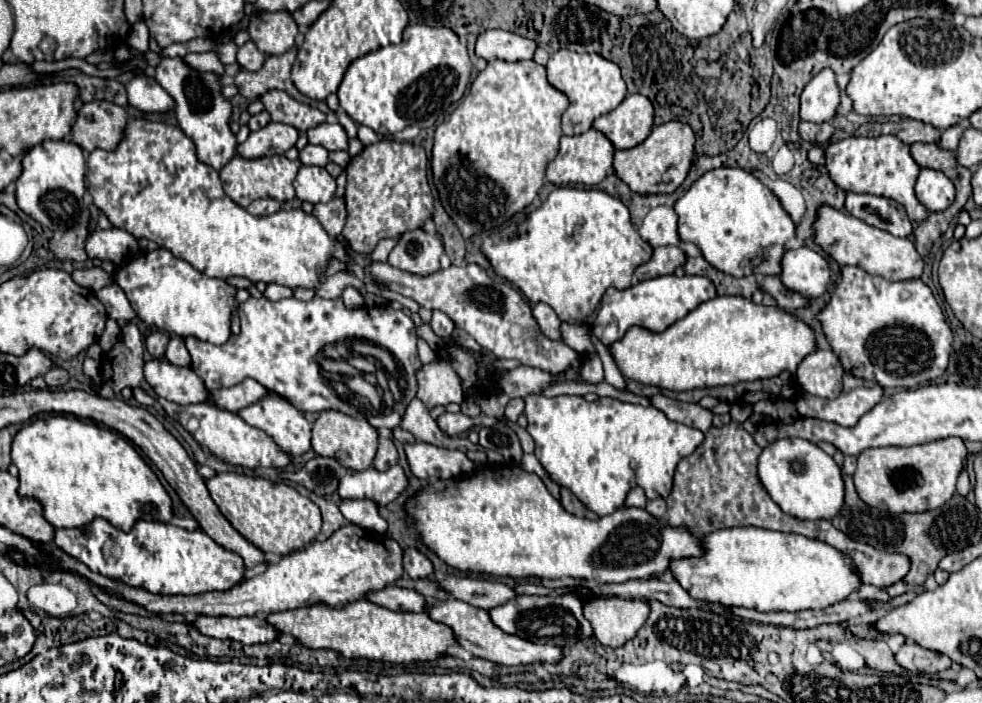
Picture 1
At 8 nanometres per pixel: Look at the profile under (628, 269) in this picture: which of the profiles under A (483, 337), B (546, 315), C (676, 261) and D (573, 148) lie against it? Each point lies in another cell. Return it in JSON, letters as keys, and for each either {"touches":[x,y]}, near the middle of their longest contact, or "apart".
{"A":{"touches":[518,289]},"B":{"touches":[551,308]},"C":{"touches":[642,264]},"D":{"touches":[577,185]}}

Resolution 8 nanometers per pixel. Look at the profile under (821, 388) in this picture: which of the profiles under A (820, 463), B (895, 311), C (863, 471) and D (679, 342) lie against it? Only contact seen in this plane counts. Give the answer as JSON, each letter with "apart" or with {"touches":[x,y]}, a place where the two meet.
{"A":"apart","B":{"touches":[839,360]},"C":"apart","D":{"touches":[803,358]}}

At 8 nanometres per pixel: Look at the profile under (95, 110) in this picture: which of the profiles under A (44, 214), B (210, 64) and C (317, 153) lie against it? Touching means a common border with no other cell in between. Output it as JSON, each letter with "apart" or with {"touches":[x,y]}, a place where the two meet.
{"A":{"touches":[79,146]},"B":"apart","C":"apart"}

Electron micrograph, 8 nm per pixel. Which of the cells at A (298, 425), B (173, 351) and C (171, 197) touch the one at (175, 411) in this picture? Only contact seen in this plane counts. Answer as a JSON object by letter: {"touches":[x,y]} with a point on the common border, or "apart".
{"A":{"touches":[267,434]},"B":"apart","C":"apart"}

